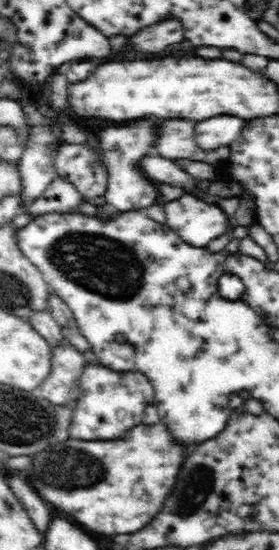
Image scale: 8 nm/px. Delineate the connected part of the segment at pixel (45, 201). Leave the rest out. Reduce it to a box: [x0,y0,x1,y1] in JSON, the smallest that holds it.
[26,175,84,216]

